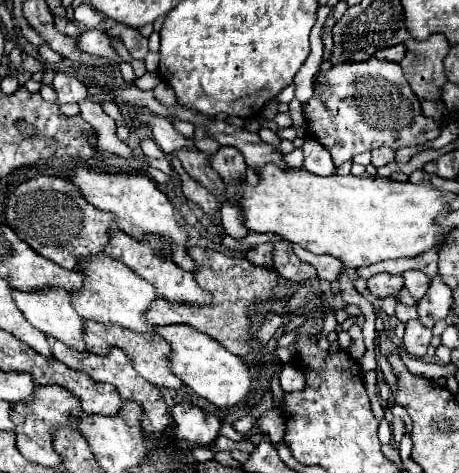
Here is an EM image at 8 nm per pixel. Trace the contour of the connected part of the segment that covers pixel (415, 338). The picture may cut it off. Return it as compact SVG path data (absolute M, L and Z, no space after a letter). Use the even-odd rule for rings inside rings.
M412 319L406 323L406 333L402 343L410 355L422 357L426 353L426 347L430 345L430 339L432 339L432 331L424 327L418 319Z

